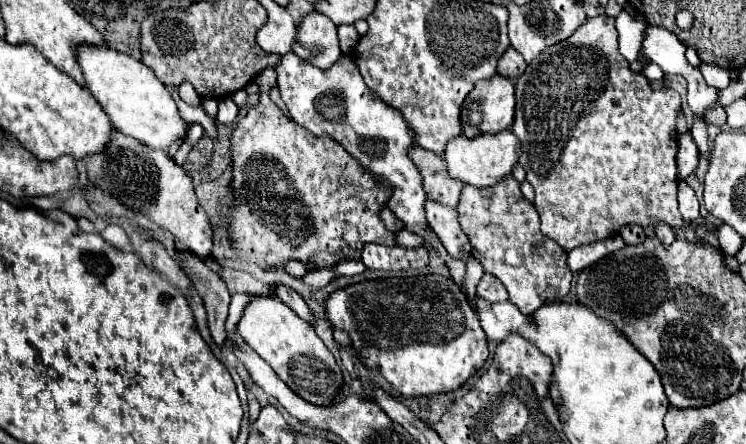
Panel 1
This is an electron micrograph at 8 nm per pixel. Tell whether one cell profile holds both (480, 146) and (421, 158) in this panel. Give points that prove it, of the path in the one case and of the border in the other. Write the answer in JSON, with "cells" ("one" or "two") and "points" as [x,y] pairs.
{"cells":"two","points":[[442,156],[446,161],[449,175],[455,179],[460,179],[463,185]]}

